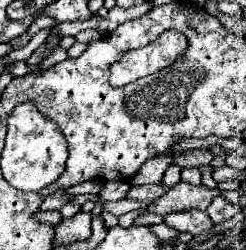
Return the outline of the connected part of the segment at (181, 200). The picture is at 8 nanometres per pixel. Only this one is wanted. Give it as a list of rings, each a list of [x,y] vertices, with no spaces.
[[[177,183],[171,191],[167,191],[163,197],[155,199],[147,211],[157,213],[157,215],[167,215],[167,213],[177,213],[177,211],[191,211],[191,209],[201,209],[205,211],[207,205],[219,197],[223,191],[221,189],[207,189],[205,185],[189,185],[189,183]]]

